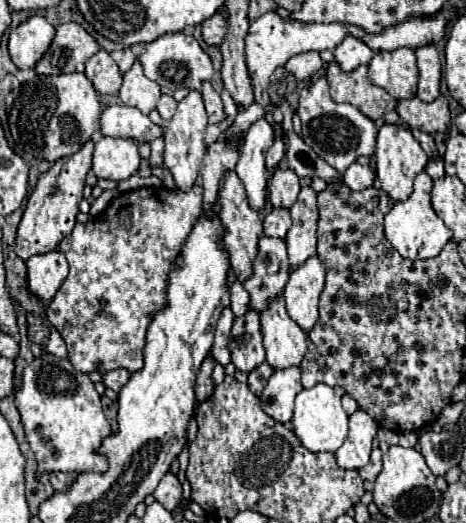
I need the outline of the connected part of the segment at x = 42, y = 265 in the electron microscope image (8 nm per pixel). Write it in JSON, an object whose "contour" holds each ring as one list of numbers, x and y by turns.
{"contour":[[49,252,41,256,33,256,25,262,27,266,27,290,39,298,41,302,49,302,55,292,61,288,67,278,67,260,61,252]]}

